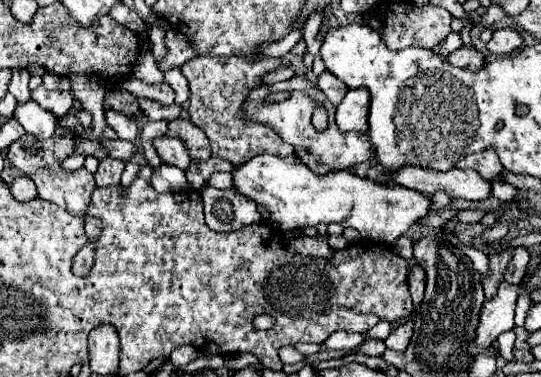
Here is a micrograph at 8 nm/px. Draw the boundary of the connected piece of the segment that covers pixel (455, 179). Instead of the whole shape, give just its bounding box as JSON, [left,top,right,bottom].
[390,165,490,201]

